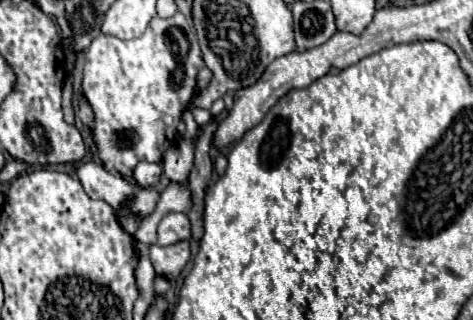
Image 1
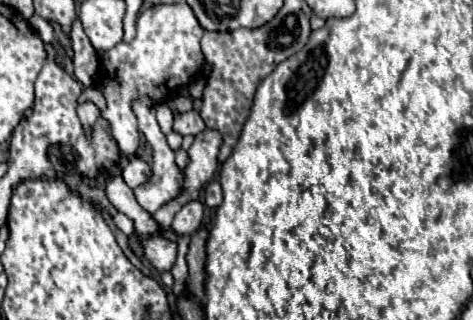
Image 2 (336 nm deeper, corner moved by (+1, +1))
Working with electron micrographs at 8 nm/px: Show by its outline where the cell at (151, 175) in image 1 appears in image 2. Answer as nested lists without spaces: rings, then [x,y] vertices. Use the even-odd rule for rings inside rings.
[[[136,157],[136,159],[128,161],[128,165],[122,169],[122,179],[126,181],[126,185],[130,189],[136,189],[138,185],[142,185],[142,183],[148,181],[150,173],[152,173],[150,165],[146,161],[142,161],[142,159]]]

